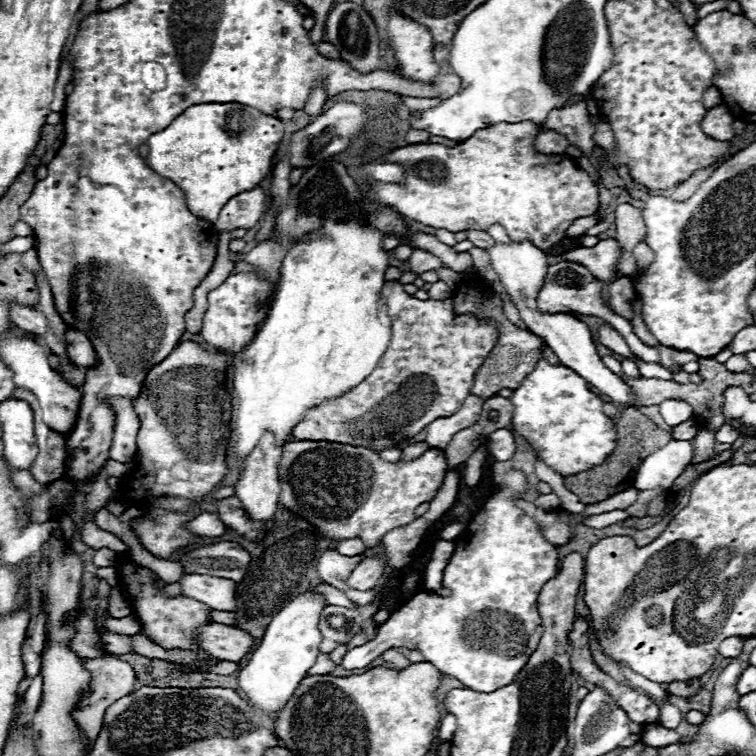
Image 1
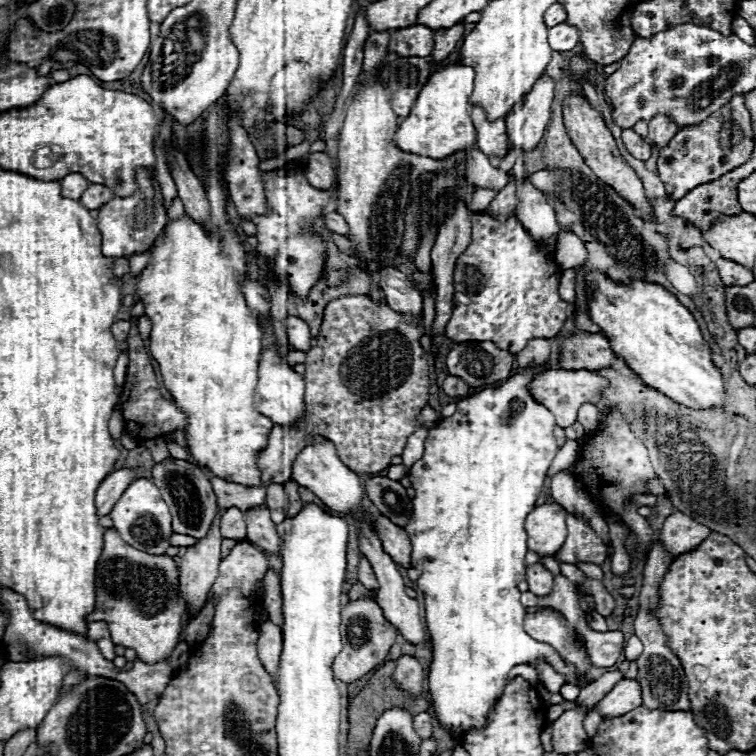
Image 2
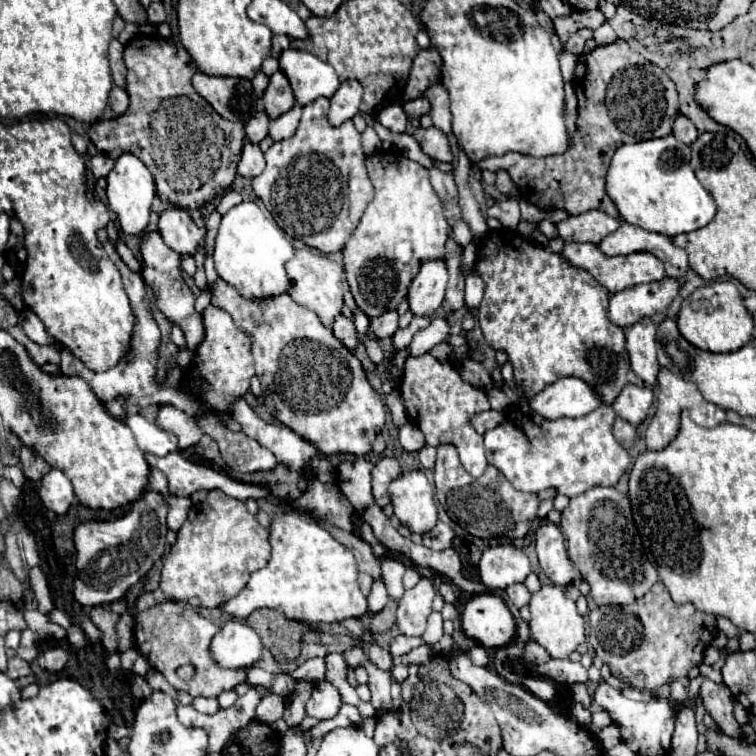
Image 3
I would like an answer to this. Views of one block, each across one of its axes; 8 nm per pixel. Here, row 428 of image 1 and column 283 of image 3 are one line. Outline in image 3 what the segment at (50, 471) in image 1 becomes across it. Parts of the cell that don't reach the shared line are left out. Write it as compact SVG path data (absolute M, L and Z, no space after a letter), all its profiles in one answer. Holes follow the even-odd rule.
M276 34L276 36L272 38L272 56L274 56L274 58L278 58L282 50L292 48L292 46L294 46L292 38L288 38L288 36L284 36L284 34Z

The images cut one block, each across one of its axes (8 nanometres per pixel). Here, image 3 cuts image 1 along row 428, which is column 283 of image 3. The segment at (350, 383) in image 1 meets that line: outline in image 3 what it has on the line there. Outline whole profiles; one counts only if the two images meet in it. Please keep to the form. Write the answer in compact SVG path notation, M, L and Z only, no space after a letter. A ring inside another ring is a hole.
M242 202L228 210L222 216L222 226L216 236L216 248L214 248L214 262L216 272L222 280L226 280L230 286L234 286L244 298L270 298L284 294L288 290L288 278L284 264L294 256L294 246L290 236L276 224L272 214L260 202Z

